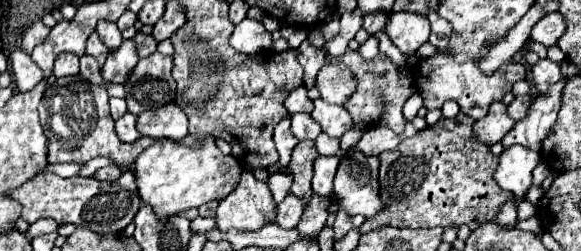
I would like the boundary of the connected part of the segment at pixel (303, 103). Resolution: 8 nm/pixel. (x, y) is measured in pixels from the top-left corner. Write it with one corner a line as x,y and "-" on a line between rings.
298,86
286,100
284,106
288,110
288,114
296,114
296,112
312,112
312,100
308,100
306,96
306,86

